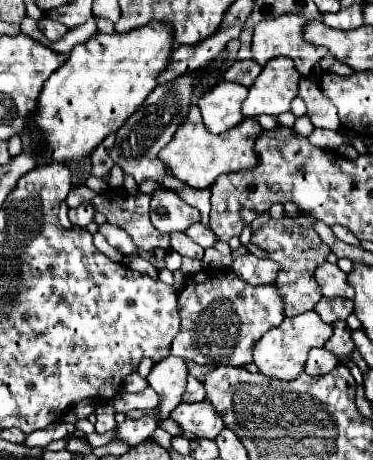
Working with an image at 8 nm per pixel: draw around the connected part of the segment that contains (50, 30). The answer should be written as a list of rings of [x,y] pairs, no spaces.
[[[41,18],[37,24],[39,24],[39,30],[47,36],[47,40],[59,40],[67,32],[63,24],[57,24],[57,20],[51,20],[51,18]]]

